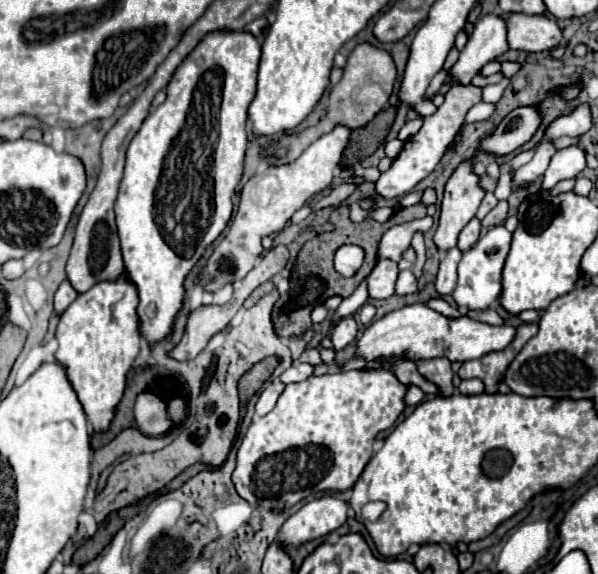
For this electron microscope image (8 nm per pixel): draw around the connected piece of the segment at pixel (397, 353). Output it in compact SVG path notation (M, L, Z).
M405 305L403 309L391 311L385 317L371 323L363 335L357 339L355 357L365 361L365 369L387 369L393 371L391 359L405 357L413 363L421 359L447 357L449 361L469 361L477 359L485 353L505 349L515 337L515 329L511 325L493 327L481 321L475 321L469 315L461 317L445 317L427 305Z

